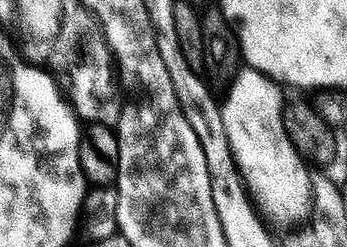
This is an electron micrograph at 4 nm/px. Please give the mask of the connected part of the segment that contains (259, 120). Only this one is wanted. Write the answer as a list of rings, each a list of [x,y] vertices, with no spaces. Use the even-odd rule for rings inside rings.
[[[248,66],[242,67],[232,80],[233,85],[225,100],[223,96],[221,117],[237,168],[242,172],[248,187],[257,190],[266,212],[264,215],[270,221],[273,219],[279,224],[293,224],[289,226],[300,225],[310,217],[314,207],[315,180],[309,177],[310,165],[289,134],[289,125],[285,122],[287,97],[281,93],[284,92],[282,85]]]

